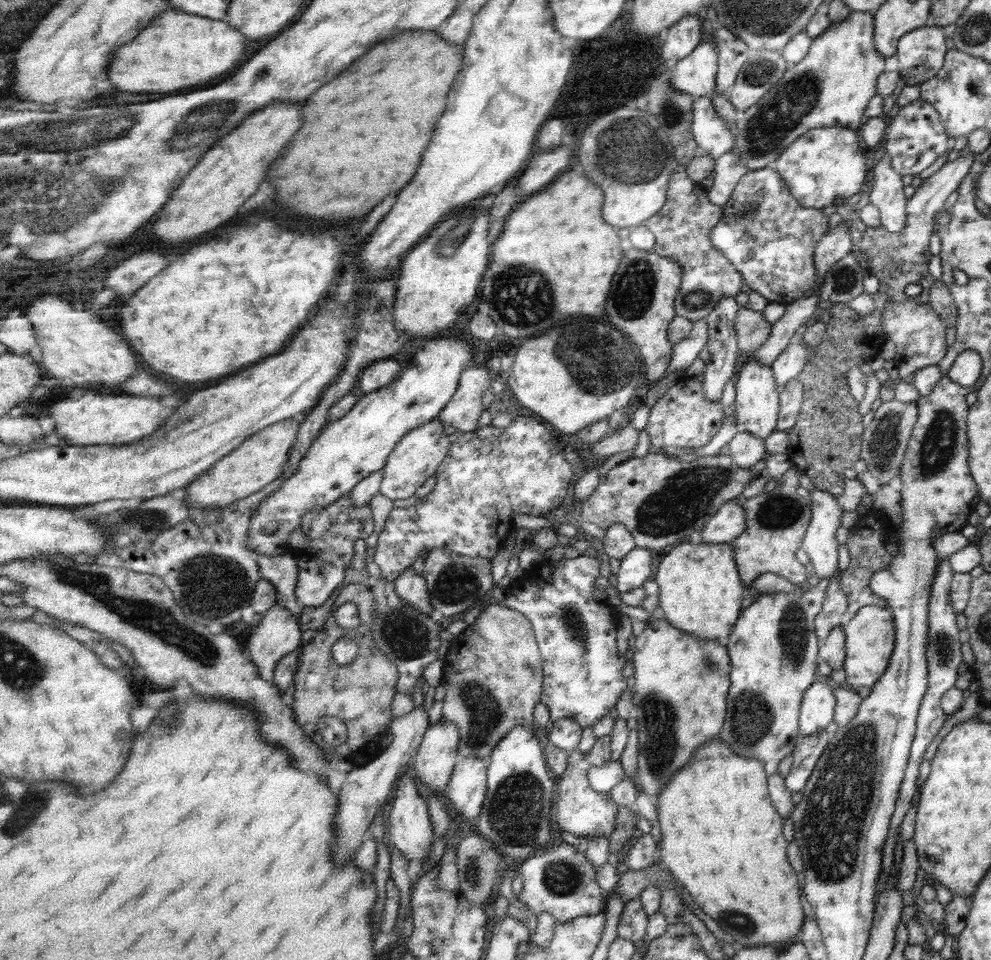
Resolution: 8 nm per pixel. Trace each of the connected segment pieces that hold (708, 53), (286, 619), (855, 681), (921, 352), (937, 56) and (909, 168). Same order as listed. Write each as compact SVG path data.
M713 41L698 44L688 58L678 62L670 75L674 88L680 94L690 94L695 101L700 97L711 97L717 86L718 50Z
M277 605L270 613L265 614L265 618L259 626L251 629L251 638L247 650L251 659L260 668L261 678L269 682L275 681L278 662L284 660L288 654L292 654L304 647L302 636L304 636L304 630L301 628L300 617L296 612L292 612L289 606Z
M864 606L854 618L843 624L845 633L845 659L842 663L846 673L845 686L854 691L872 689L887 670L895 644L895 621L888 607Z
M910 299L886 304L882 312L882 327L887 338L895 344L897 352L893 360L900 380L910 379L919 368L937 365L946 354L946 326L938 313L926 302L916 304Z
M926 24L899 38L897 71L906 85L920 85L941 70L947 51L943 27Z
M922 98L902 106L896 117L887 120L887 132L884 136L888 139L886 140L887 154L891 159L892 169L902 177L906 175L918 177L922 171L934 164L951 145L938 111Z

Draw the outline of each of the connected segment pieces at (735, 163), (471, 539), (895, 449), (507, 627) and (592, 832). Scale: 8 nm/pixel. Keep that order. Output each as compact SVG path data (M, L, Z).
M731 150L720 156L715 161L712 174L714 183L710 190L707 190L709 200L718 207L724 207L732 197L736 184L747 174L748 170L740 163L740 160Z
M518 415L510 426L498 428L486 425L478 430L464 433L450 445L450 454L437 472L437 485L433 491L420 498L415 505L395 507L388 519L384 532L379 535L376 554L377 564L382 569L382 576L395 582L420 558L428 559L434 550L448 550L462 556L494 560L511 537L516 514L532 514L546 517L568 503L572 497L572 478L576 476L574 466L564 453L565 444L554 438L552 430L544 423L531 416Z
M894 398L883 401L883 404L876 410L875 414L872 422L866 428L863 427L859 458L866 462L870 474L878 480L880 485L895 484L908 448L908 441L918 418L917 405Z
M494 604L484 610L483 614L478 618L478 622L474 625L470 625L466 632L461 636L458 636L456 640L458 646L452 646L450 650L450 656L448 660L444 661L444 687L447 689L447 694L444 701L443 720L446 722L452 722L461 729L461 744L459 752L461 757L466 758L482 758L489 761L493 756L493 753L497 750L498 746L503 740L518 726L526 726L531 728L536 723L535 713L537 712L537 706L542 703L543 695L545 694L545 658L541 652L541 646L537 640L537 632L533 626L533 622L530 621L528 616L525 616L522 612L517 612L512 608L507 608L505 605Z
M613 735L599 738L599 742L590 753L577 749L569 754L567 770L558 779L556 822L562 830L572 832L580 838L610 837L617 827L619 804L611 792L605 793L595 789L589 776L594 767L606 766L614 761Z

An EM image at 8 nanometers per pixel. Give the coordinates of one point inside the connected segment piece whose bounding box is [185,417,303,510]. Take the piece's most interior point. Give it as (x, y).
(262, 459)

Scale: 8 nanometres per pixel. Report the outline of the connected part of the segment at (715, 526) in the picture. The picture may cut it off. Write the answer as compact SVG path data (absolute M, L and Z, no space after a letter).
M741 498L728 500L718 508L702 527L704 544L732 544L745 532L748 521L745 509L741 506Z

